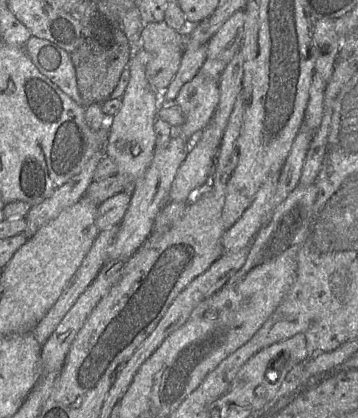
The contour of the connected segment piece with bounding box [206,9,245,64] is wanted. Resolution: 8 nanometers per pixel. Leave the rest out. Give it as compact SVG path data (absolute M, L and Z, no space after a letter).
M244 9L235 12L207 42L206 58L226 64L239 51L243 36Z

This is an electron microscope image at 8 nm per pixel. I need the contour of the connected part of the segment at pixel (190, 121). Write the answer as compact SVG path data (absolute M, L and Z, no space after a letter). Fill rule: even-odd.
M197 73L189 82L179 90L174 102L183 113L184 121L180 126L175 126L174 134L180 135L188 142L192 142L208 125L219 101L219 83L212 78Z

